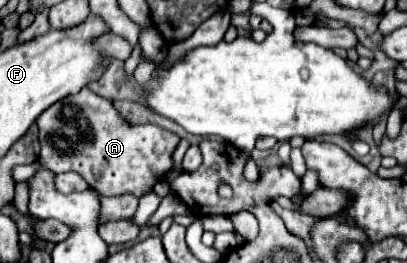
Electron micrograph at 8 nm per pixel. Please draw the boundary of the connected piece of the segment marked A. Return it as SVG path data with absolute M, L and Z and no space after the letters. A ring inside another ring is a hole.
M87 87L43 111L37 125L41 143L39 163L51 173L79 173L105 197L131 193L139 199L151 193L153 185L165 181L165 175L171 171L173 151L181 141L179 135L157 125L127 123L111 101L99 97Z

